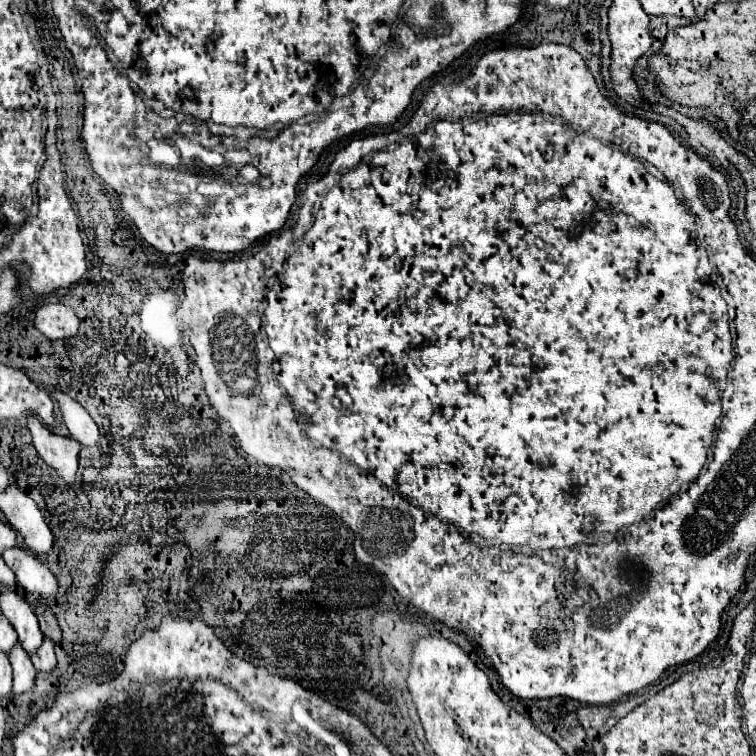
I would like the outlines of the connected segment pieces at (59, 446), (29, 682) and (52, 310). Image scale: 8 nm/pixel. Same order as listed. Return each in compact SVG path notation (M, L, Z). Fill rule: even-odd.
M29 416L27 426L33 434L33 446L37 448L37 454L45 460L49 468L55 470L57 478L61 478L69 488L73 488L77 466L79 466L77 456L81 446L65 436L53 434L35 416Z
M17 644L9 652L9 660L11 660L11 666L13 666L13 694L29 692L35 686L37 672L31 664L31 658L21 648L21 644Z
M45 304L35 314L35 328L51 340L63 340L77 334L79 318L69 306Z

